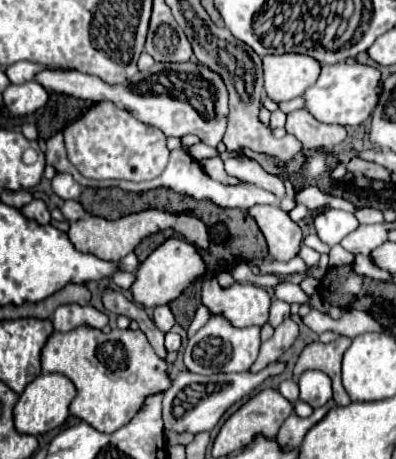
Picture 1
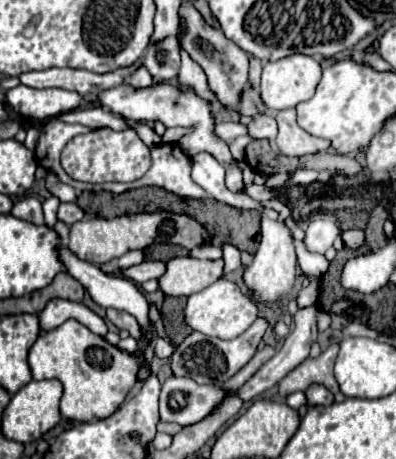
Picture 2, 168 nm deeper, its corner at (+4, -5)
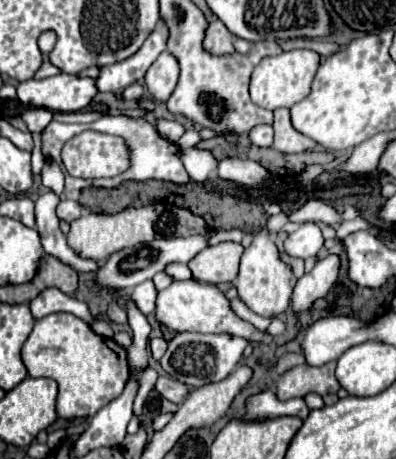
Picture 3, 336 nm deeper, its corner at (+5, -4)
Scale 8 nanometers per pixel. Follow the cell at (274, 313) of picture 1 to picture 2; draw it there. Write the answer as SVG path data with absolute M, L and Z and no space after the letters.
M257 318L249 330L245 330L241 336L235 340L217 340L211 336L205 336L201 332L191 332L173 352L171 356L171 370L173 376L185 376L191 378L197 384L223 384L227 382L235 372L239 372L257 352L257 344L261 342L265 330L267 330L267 320Z

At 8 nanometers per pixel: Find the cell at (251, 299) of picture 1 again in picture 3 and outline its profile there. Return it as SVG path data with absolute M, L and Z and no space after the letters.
M174 281L168 289L158 293L156 301L156 317L162 325L170 327L172 331L198 331L198 333L228 333L236 337L244 337L248 341L260 341L264 339L264 333L260 333L254 325L242 321L234 309L230 307L230 301L222 289L216 285L206 285L198 281Z

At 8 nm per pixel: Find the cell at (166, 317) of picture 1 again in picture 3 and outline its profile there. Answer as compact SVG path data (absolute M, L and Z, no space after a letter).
M144 281L144 283L136 285L134 291L132 291L132 299L134 299L136 307L144 315L150 315L156 309L156 289L154 289L154 283L152 281Z

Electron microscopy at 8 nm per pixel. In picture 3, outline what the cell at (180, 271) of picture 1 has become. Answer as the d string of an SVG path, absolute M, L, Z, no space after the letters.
M220 243L200 251L190 263L192 279L206 283L228 283L238 275L238 261L242 257L242 245L238 243Z

